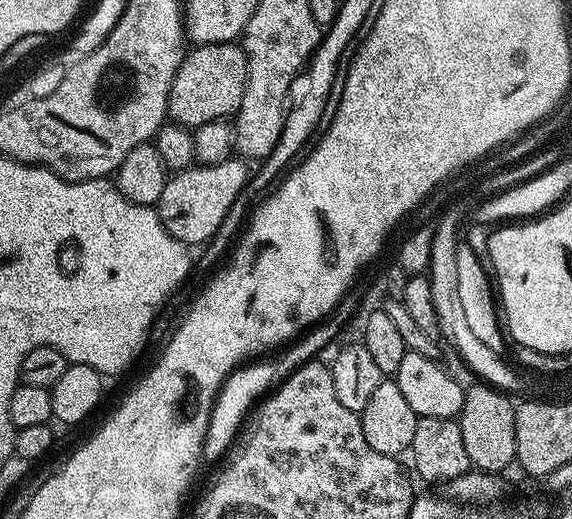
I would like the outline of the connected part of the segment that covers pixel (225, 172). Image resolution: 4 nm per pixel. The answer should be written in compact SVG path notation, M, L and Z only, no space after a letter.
M232 157L220 163L192 165L172 174L157 204L159 219L167 232L184 245L203 245L208 239L212 239L221 221L225 221L225 213L229 213L229 205L237 201L237 197L247 186L249 170L247 171L246 165L248 166L242 158Z

